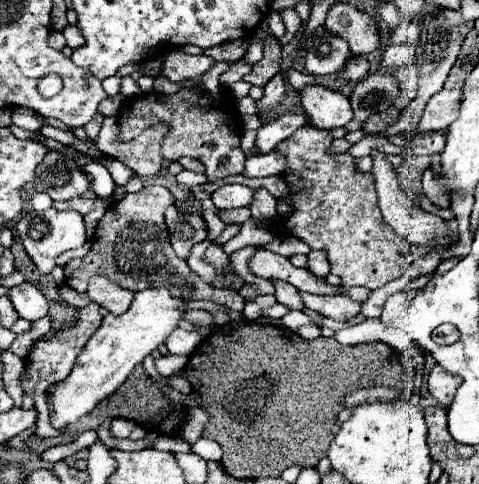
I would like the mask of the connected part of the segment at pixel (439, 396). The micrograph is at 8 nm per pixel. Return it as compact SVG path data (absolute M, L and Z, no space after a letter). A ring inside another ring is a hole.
M435 364L435 368L429 374L429 392L445 408L449 408L453 402L455 390L459 388L459 382L461 382L459 376L453 376L447 370L443 370L439 364Z

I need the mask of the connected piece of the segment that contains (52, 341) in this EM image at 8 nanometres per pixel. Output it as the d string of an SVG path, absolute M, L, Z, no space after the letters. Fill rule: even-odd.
M89 304L87 308L79 310L79 320L73 326L63 326L59 332L55 334L47 334L45 338L39 338L31 352L29 352L29 360L25 366L25 376L23 376L23 388L27 394L33 396L35 406L39 416L47 414L47 400L45 400L45 390L55 384L61 382L63 378L69 376L75 358L79 356L79 352L83 350L83 346L87 344L87 340L95 334L95 330L101 326L102 316L100 314L100 306L97 304Z

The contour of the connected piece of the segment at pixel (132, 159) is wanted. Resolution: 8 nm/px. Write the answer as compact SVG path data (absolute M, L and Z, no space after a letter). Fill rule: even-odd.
M111 116L111 118L103 120L97 148L103 154L109 154L111 158L129 166L135 174L149 178L149 176L155 176L163 166L161 144L163 144L165 134L167 134L167 126L155 124L147 130L143 130L131 142L119 142L117 140L117 136L119 136L117 120Z

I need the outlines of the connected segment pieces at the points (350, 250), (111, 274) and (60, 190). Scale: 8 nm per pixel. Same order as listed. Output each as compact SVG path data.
M313 126L299 128L293 136L279 142L275 146L275 152L283 154L287 160L285 170L281 176L289 184L289 194L283 200L289 200L293 210L285 218L277 218L273 224L279 232L289 232L291 236L303 240L313 250L325 250L327 260L331 266L331 274L339 276L343 280L343 286L365 286L369 290L377 290L385 286L391 280L397 280L405 274L405 270L413 262L413 246L395 230L387 228L377 204L377 192L375 192L375 180L371 172L359 172L355 168L355 158L349 152L335 154L331 152L333 136L325 130L315 130Z
M147 184L143 190L135 194L127 194L125 200L111 204L105 216L97 224L89 254L85 258L75 258L63 266L65 284L77 292L85 292L87 282L93 276L105 276L133 292L163 286L173 296L181 296L185 300L187 298L189 300L211 300L211 302L225 306L227 310L243 312L245 300L239 296L239 292L213 288L211 284L203 282L189 268L189 264L173 252L167 226L165 226L165 218L163 218L163 212L171 202L173 202L173 196L165 186Z
M49 152L35 170L33 188L45 192L53 200L71 200L83 196L91 188L91 180L79 170L73 158L61 152Z

